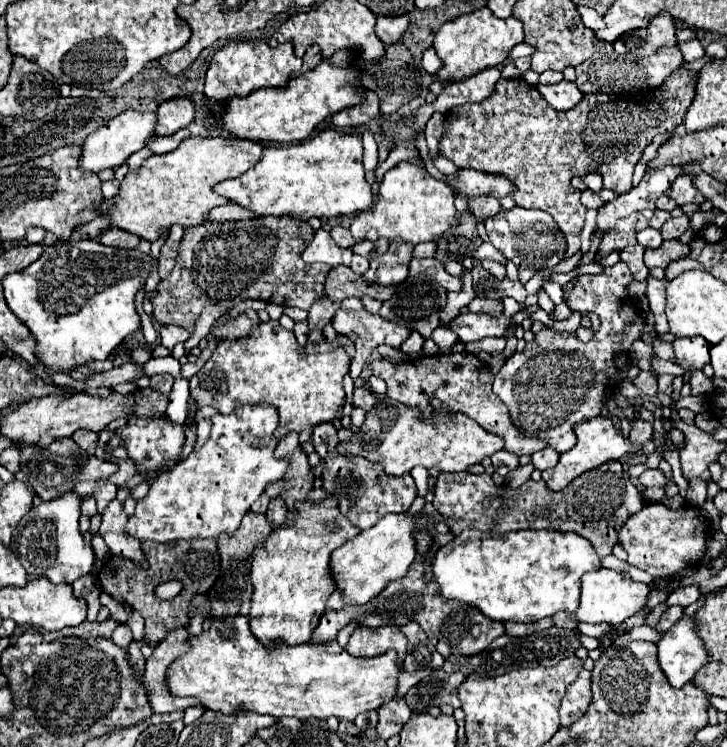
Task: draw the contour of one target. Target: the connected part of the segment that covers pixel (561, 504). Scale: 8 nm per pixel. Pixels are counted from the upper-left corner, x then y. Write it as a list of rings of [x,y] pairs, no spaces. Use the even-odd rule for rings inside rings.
[[[608,462],[584,472],[584,476],[578,476],[560,492],[544,486],[542,480],[528,480],[518,488],[510,488],[506,484],[496,486],[488,474],[440,474],[432,504],[456,536],[464,528],[478,528],[494,534],[522,528],[576,532],[596,548],[600,558],[604,558],[612,554],[622,524],[644,508],[644,498],[624,474],[622,464]]]

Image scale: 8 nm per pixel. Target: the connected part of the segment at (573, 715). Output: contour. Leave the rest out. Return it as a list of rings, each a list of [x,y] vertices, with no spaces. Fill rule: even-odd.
[[[580,670],[578,678],[566,688],[566,694],[562,698],[560,706],[560,724],[570,726],[578,718],[584,716],[592,702],[592,690],[590,690],[590,672]]]

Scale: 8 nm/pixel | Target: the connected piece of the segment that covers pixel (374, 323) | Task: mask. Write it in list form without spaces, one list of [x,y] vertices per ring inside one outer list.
[[[364,308],[356,310],[356,312],[338,310],[332,326],[338,334],[346,334],[348,338],[354,340],[356,353],[349,366],[349,373],[353,381],[360,376],[366,358],[372,354],[372,350],[376,346],[386,344],[386,346],[398,348],[412,332],[410,328],[392,324],[392,322],[384,320],[380,314],[370,314]]]

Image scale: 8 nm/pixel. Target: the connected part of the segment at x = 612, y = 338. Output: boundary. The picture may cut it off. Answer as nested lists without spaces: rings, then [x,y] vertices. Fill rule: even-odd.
[[[614,264],[614,266],[604,266],[604,270],[602,270],[602,274],[598,274],[598,276],[580,276],[580,278],[576,278],[576,284],[574,284],[574,288],[570,290],[570,292],[564,292],[562,294],[562,298],[564,298],[564,302],[568,304],[568,308],[572,310],[572,312],[581,312],[581,313],[589,313],[594,312],[598,315],[601,320],[600,328],[598,328],[598,332],[594,332],[594,336],[592,336],[592,340],[590,342],[580,342],[572,332],[556,332],[556,330],[552,330],[552,328],[544,328],[544,330],[540,330],[540,332],[536,332],[536,336],[534,336],[534,340],[532,342],[528,342],[526,344],[526,348],[522,350],[522,352],[516,352],[514,356],[510,356],[506,362],[504,362],[504,366],[498,370],[498,374],[494,376],[494,384],[492,384],[492,390],[494,390],[494,394],[498,394],[498,398],[508,406],[508,410],[510,410],[510,416],[512,416],[512,422],[514,422],[514,426],[524,434],[524,436],[534,436],[534,438],[540,438],[540,440],[544,440],[548,446],[552,446],[554,450],[558,450],[560,454],[562,452],[566,452],[566,450],[570,450],[574,444],[576,444],[576,434],[574,434],[574,424],[576,422],[582,422],[582,420],[590,420],[592,416],[598,416],[600,414],[600,410],[602,410],[602,398],[604,398],[604,392],[608,394],[610,390],[612,390],[612,386],[616,388],[618,384],[620,384],[620,380],[622,380],[622,374],[620,374],[620,370],[616,368],[616,356],[626,356],[628,352],[630,352],[630,346],[632,346],[632,342],[634,340],[638,340],[640,338],[640,334],[642,334],[642,328],[644,328],[644,316],[642,316],[642,310],[638,308],[638,304],[636,304],[636,308],[634,308],[634,304],[630,302],[630,296],[628,296],[628,284],[632,282],[634,278],[632,278],[632,274],[630,274],[630,270],[628,270],[628,266],[626,264]]]

